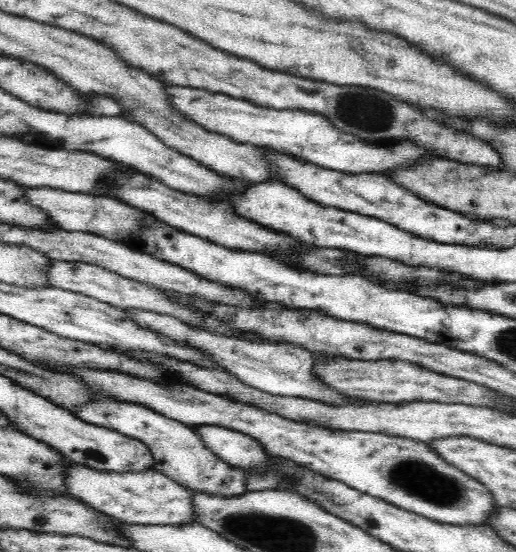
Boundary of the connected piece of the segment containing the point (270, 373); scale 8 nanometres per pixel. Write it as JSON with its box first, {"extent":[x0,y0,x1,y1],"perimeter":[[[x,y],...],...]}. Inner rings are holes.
{"extent":[128,310,379,407],"perimeter":[[[128,310],[129,317],[149,331],[164,334],[165,338],[172,338],[176,342],[188,342],[190,346],[196,346],[199,350],[206,350],[215,362],[224,366],[228,372],[237,377],[243,384],[251,386],[261,392],[277,397],[293,397],[323,403],[327,406],[341,407],[343,405],[371,405],[379,404],[372,400],[365,400],[360,396],[350,396],[336,391],[329,384],[325,384],[313,373],[313,357],[307,349],[289,345],[289,343],[277,345],[275,343],[255,343],[243,341],[243,339],[229,338],[223,335],[213,334],[201,328],[192,328],[180,322],[177,318],[142,312],[141,310]]]}

